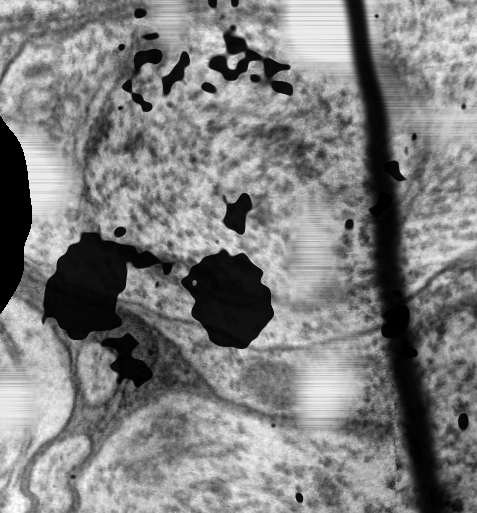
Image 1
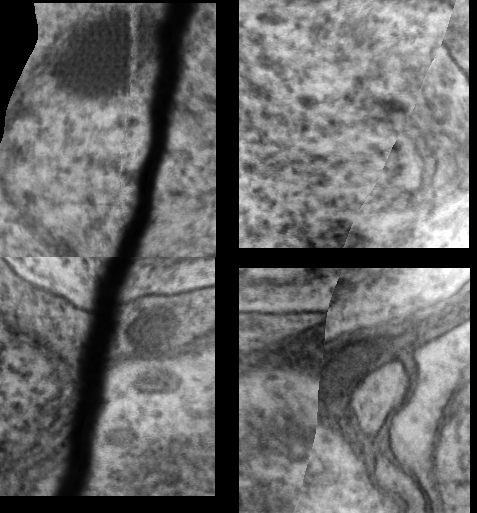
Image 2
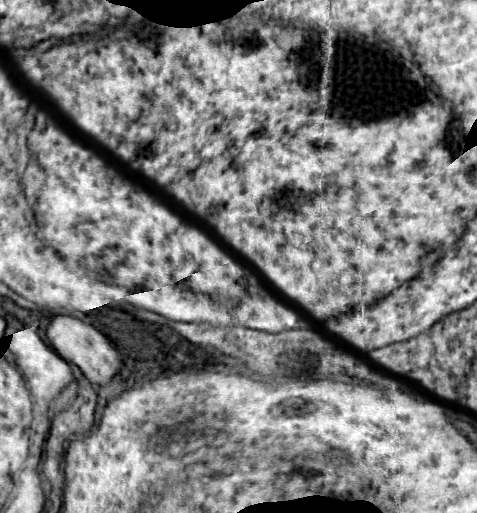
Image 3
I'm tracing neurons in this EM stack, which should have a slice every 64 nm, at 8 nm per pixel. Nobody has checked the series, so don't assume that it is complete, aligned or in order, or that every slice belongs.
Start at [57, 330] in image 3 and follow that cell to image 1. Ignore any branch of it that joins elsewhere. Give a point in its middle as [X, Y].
[100, 374]

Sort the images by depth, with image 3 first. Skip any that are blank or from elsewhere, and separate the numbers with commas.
3, 2, 1

